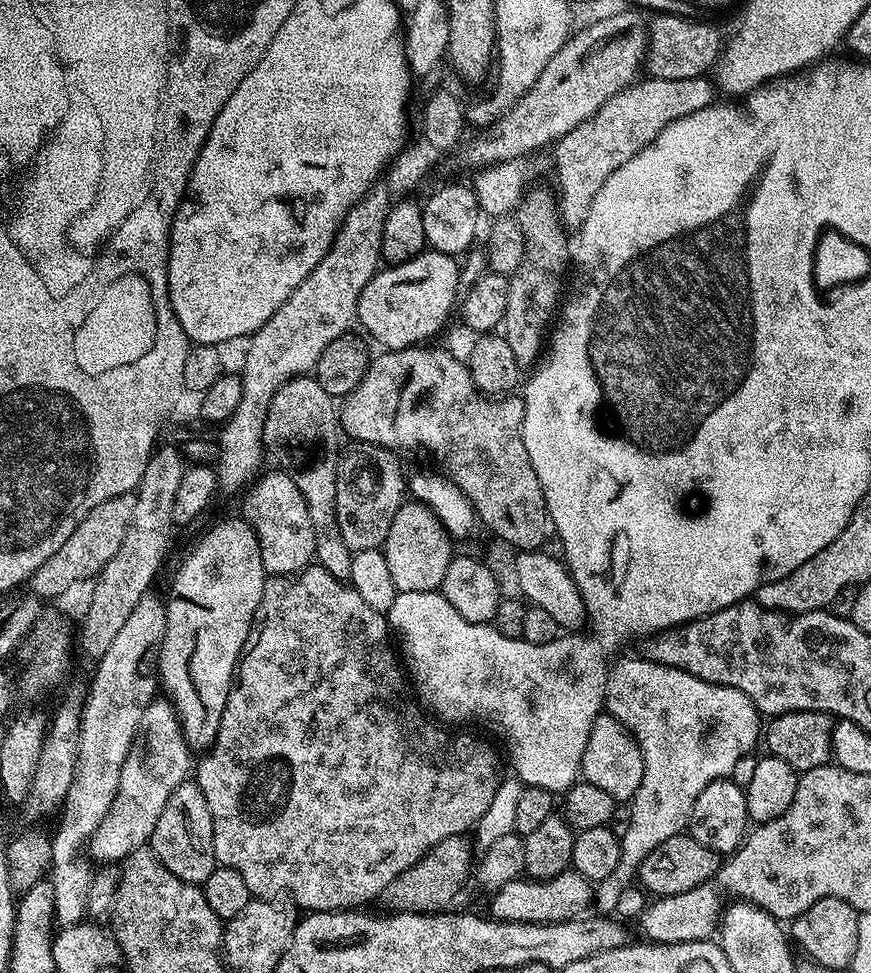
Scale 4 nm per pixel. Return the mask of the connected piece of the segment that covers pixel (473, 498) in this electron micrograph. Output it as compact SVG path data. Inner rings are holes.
M413 346L411 348L393 348L391 350L381 351L381 356L373 355L365 376L347 396L343 397L342 403L338 408L338 424L345 437L362 444L377 444L383 448L391 448L393 452L400 454L404 452L416 452L419 448L425 448L438 463L441 464L443 475L448 477L456 484L459 491L462 492L472 503L473 510L476 512L477 521L484 524L500 540L505 540L513 550L540 550L545 547L544 539L550 536L550 521L548 513L544 507L544 495L538 482L538 474L530 462L530 454L526 450L524 441L524 402L523 399L515 395L508 394L503 398L493 398L485 396L476 391L472 382L472 376L468 372L468 365L463 359L451 356L444 348L428 348L432 346Z

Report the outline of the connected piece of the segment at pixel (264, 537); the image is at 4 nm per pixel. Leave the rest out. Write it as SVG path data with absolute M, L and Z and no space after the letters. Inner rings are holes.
M284 470L276 471L280 472L265 471L247 489L249 492L246 519L255 530L260 543L265 573L269 577L294 576L313 563L316 555L314 526L306 510L306 498L302 498L302 490L298 490L292 475Z

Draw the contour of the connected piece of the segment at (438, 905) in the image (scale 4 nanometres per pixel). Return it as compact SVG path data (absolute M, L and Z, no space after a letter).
M467 835L451 836L438 842L438 846L429 850L417 864L410 866L402 874L398 874L398 878L394 878L394 882L390 882L390 886L386 886L386 890L378 898L379 903L384 903L388 912L431 912L435 914L445 911L451 905L448 903L459 894L460 887L467 882L468 871L471 868L473 871L472 850L474 851L474 848Z

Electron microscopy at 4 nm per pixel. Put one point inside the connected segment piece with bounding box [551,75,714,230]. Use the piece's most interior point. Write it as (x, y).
(623, 126)

